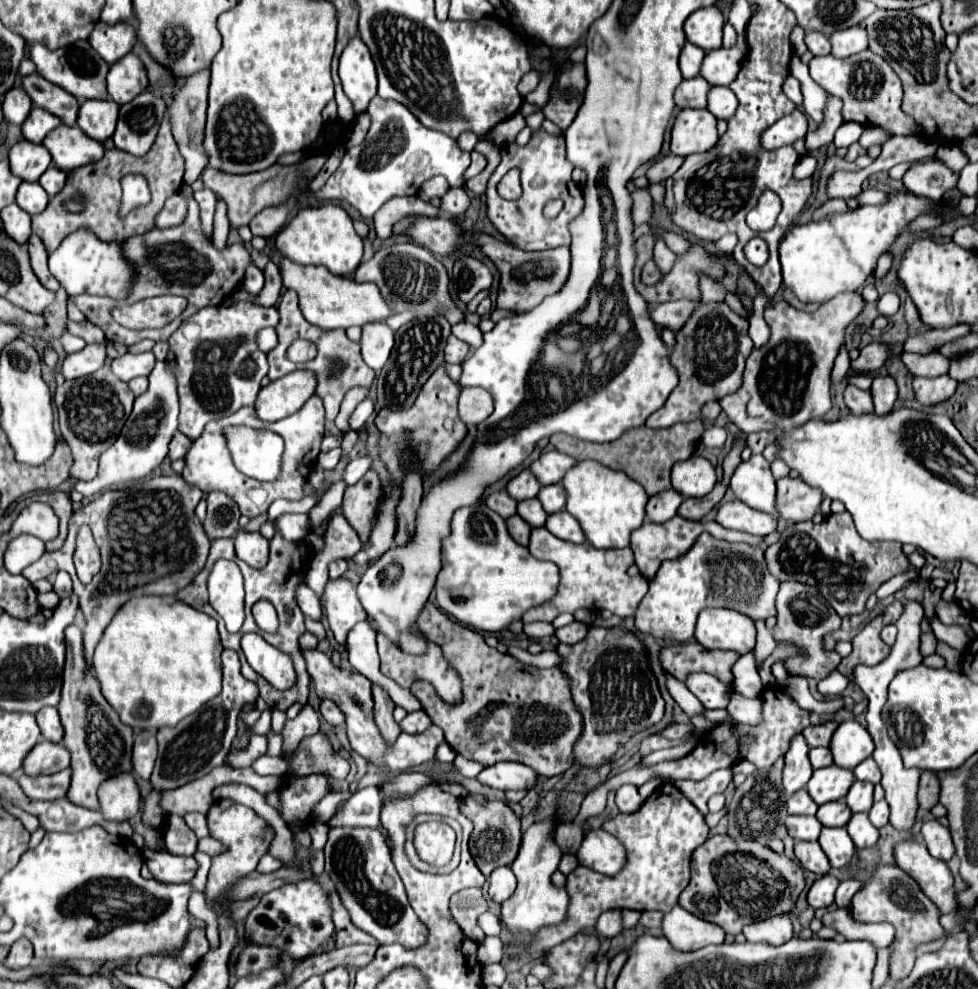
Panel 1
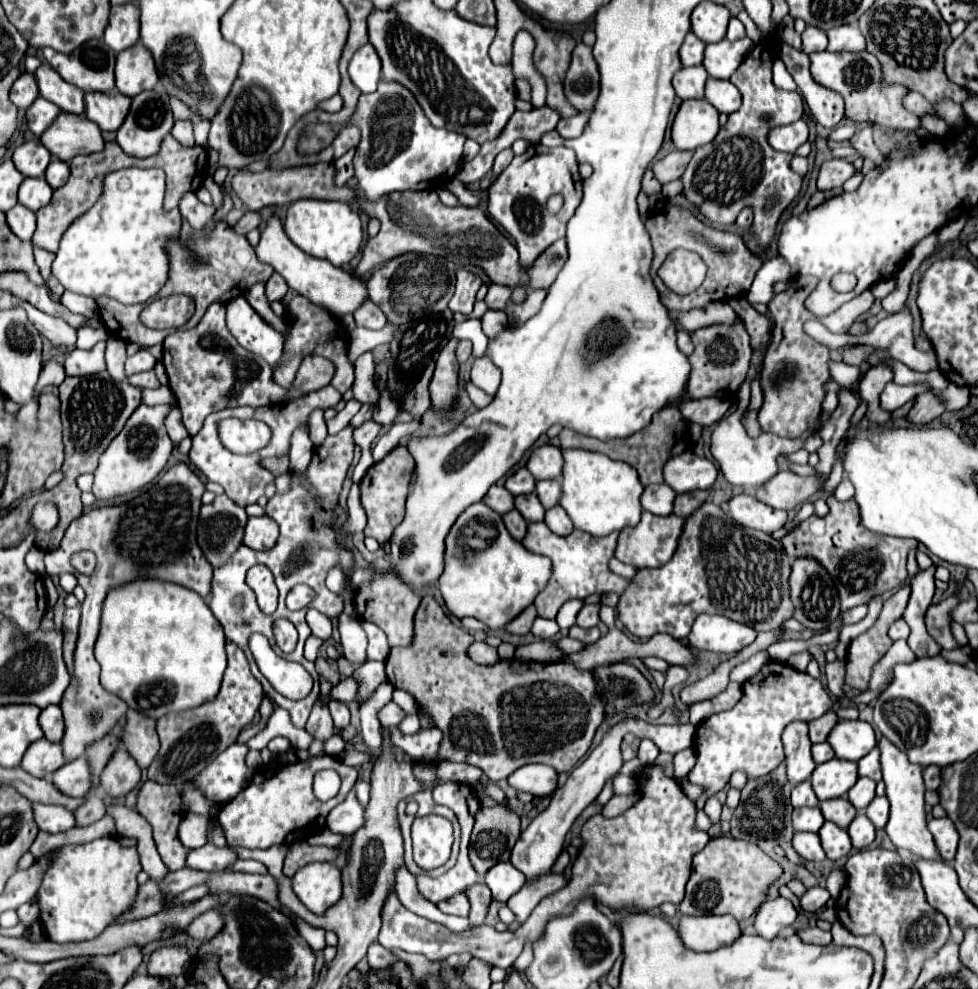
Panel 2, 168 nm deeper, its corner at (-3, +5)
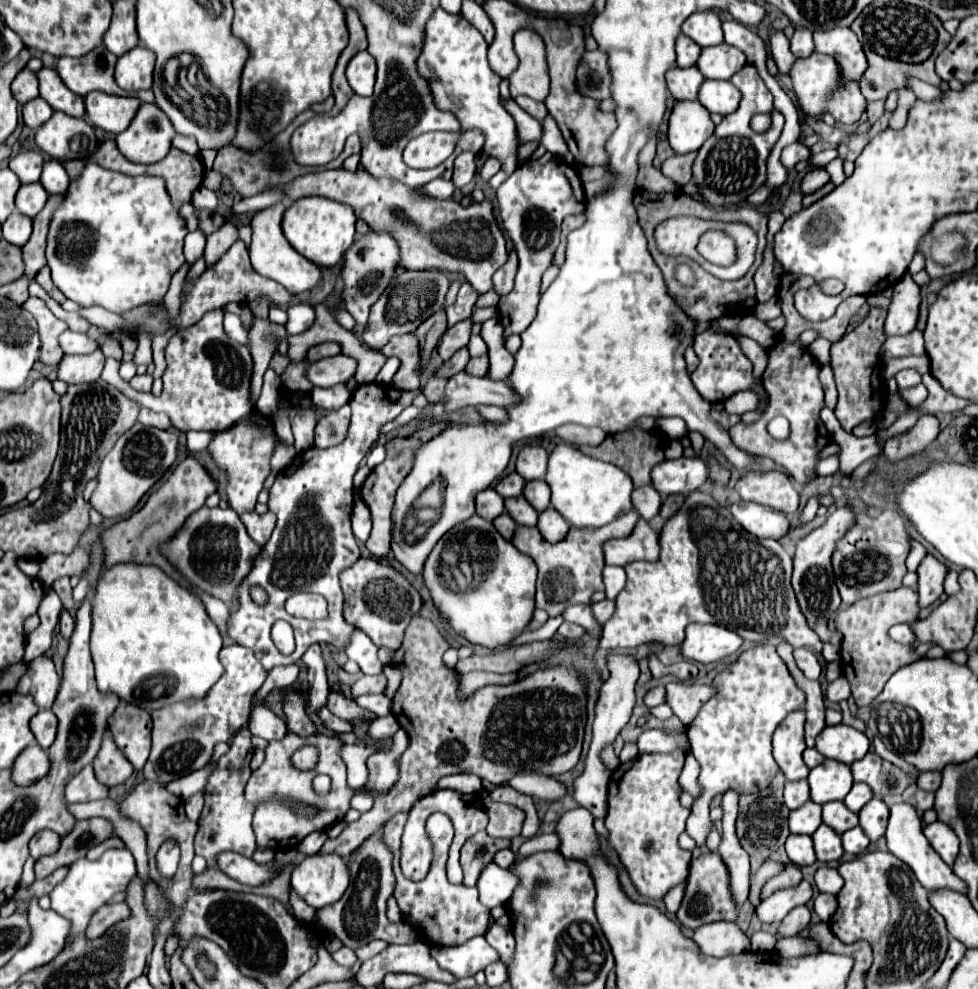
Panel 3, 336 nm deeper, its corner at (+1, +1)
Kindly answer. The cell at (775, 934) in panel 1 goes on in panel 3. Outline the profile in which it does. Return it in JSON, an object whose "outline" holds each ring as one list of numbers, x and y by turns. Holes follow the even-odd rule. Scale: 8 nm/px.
{"outline":[[803,881,797,887,781,889,781,891,773,893,771,897,763,899,755,911,757,911,757,917,761,919,761,923,779,925,793,907,799,907,801,903,807,903,809,899,811,899,811,885,807,881]]}

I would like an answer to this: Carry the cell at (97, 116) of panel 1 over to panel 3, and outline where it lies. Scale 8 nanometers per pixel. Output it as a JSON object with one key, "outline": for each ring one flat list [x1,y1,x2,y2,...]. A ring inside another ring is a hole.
{"outline":[[99,91,85,95,85,109,87,109,89,121,95,127,113,135,129,127,139,105,141,101,137,97,117,97,117,95,105,95]]}

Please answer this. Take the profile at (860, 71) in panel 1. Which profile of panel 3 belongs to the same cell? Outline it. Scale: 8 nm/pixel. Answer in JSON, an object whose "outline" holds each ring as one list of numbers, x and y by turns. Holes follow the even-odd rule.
{"outline":[[813,53,805,59,799,59,793,65,793,91,797,95,799,107,807,115,821,115,829,113,839,125,853,125,859,121,859,117,867,111,867,101,859,91,857,81,847,81,841,75,841,67,831,55]]}

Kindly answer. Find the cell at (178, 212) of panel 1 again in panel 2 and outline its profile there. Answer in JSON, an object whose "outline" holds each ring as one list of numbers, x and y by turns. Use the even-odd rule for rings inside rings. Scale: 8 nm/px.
{"outline":[[195,193,191,195,185,195,179,203,179,211,181,215,189,221,189,225,195,229,195,231,203,231,205,225,211,221,211,217,215,215,215,207,213,205,203,205]]}

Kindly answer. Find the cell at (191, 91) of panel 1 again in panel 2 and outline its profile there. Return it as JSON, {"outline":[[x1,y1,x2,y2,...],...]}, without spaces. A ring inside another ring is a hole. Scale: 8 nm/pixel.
{"outline":[[175,121,171,135,173,135,181,145,187,145,187,147,193,147,193,145,195,145,193,123,191,123,191,121]]}

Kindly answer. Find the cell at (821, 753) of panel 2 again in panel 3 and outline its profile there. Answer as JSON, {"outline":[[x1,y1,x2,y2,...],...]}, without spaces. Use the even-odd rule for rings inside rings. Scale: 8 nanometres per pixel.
{"outline":[[805,749,803,759,805,759,805,765,807,765,809,769,813,769,813,767,817,767,817,765,821,765,821,763,825,761,825,757,823,757,817,749]]}

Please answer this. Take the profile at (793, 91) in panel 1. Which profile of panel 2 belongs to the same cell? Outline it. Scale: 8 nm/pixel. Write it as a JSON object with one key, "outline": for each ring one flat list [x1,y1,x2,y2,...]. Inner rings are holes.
{"outline":[[777,57,775,63,773,63,773,83,775,83,779,89,787,89,787,91,797,89,793,77,789,75,789,71,785,69,785,65,783,65,783,61,781,61,779,57]]}

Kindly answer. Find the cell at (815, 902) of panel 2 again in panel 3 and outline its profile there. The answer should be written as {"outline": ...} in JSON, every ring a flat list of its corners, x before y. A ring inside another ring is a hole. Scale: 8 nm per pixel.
{"outline":[[799,905,795,907,781,923,779,927,779,937,787,937,787,935,797,935,801,933,811,921,811,911,807,909,807,905]]}

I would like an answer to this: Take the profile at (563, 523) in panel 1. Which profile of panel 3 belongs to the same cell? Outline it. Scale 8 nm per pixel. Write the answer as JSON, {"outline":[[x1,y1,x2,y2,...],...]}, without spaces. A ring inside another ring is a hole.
{"outline":[[553,507,545,509,543,513,539,513,539,523,537,523,537,527,539,527,541,535,543,535,549,543,561,541,561,539,567,535,567,531,569,531,567,521,565,521]]}

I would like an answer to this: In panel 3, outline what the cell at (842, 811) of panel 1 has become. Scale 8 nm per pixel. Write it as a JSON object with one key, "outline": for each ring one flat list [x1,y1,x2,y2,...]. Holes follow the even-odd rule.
{"outline":[[831,801,823,805,823,823,835,829,839,835,845,833,847,829,853,829,859,825,859,819,853,811,845,807,843,801]]}

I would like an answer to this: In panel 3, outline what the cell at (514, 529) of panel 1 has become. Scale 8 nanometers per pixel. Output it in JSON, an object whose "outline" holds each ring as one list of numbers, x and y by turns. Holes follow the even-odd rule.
{"outline":[[501,513,501,515,493,521,493,525,497,527,497,531,499,531,507,541,513,539,513,533,515,533,515,529,517,529,517,523,515,523,507,513]]}

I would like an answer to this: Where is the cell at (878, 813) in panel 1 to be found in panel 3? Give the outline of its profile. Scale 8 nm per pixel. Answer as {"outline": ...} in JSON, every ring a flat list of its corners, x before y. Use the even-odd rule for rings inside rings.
{"outline":[[873,797,861,811,859,811,859,825,865,831,865,835,871,841,877,841,879,837,883,837,885,827,887,827,887,817,889,817,889,809,887,805]]}

